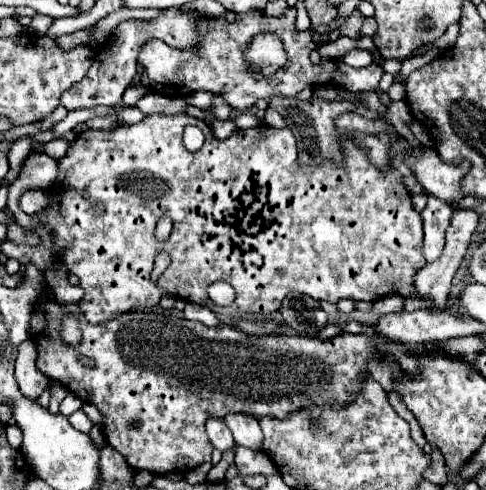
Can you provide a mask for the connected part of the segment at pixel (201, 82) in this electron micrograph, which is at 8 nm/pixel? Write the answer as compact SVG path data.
M288 8L288 12L278 18L278 30L276 18L270 18L262 12L230 12L228 18L210 18L206 20L206 26L198 26L198 48L180 50L154 38L142 44L138 62L148 74L148 88L152 88L152 92L172 98L186 98L196 90L208 90L220 94L238 112L252 108L260 98L270 100L272 96L296 96L306 86L332 84L342 86L350 92L378 88L378 82L382 78L382 68L378 64L372 64L368 68L350 68L342 62L320 62L318 66L314 66L310 62L310 52L318 46L312 40L314 30L310 28L306 32L298 32L292 28L294 20L296 8Z

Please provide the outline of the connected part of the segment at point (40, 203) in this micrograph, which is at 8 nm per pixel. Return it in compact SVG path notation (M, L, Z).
M28 190L20 196L20 208L26 214L40 212L48 204L48 194L44 190Z

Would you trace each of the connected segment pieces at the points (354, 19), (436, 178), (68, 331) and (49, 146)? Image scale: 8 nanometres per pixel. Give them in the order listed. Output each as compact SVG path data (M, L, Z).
M354 10L352 16L348 16L348 18L338 26L338 30L340 30L342 36L348 36L348 38L354 38L354 40L356 40L356 38L360 38L362 22L364 22L364 16L362 16L358 10Z
M424 148L422 154L416 152L410 166L426 194L434 194L448 204L456 204L464 196L460 190L460 180L468 170L468 162L462 162L460 166L446 164L440 156L436 156L434 148Z
M64 318L64 324L62 324L62 338L68 342L68 344L76 344L76 340L80 338L80 328L78 328L78 320L76 318Z
M60 138L60 140L53 140L52 143L42 144L41 148L45 154L57 161L66 155L68 143L63 138Z

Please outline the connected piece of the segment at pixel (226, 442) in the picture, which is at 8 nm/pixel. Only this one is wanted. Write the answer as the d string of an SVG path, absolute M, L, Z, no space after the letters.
M208 416L208 420L206 420L206 434L208 434L212 446L218 448L220 452L234 446L234 440L232 440L232 434L230 434L228 426L214 416Z

